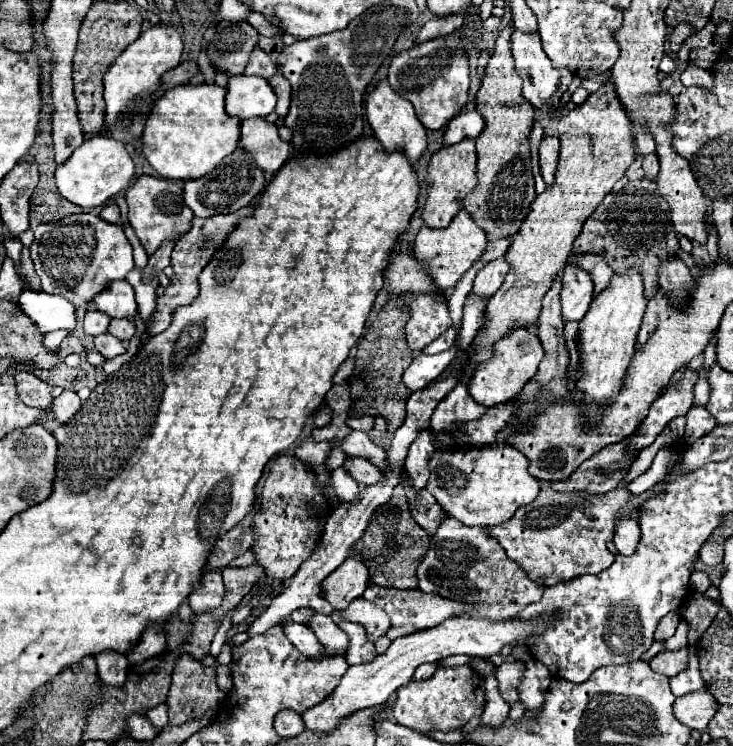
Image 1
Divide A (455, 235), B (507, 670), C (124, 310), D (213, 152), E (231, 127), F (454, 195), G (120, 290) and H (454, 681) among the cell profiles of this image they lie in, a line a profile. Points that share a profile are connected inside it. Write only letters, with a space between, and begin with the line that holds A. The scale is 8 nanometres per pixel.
A
B
C G
D E
F
H

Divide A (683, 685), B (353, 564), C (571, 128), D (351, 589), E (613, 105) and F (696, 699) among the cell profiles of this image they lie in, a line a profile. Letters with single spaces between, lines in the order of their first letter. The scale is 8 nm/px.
A
B D
C E
F

